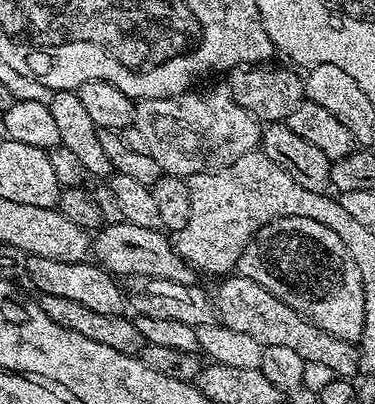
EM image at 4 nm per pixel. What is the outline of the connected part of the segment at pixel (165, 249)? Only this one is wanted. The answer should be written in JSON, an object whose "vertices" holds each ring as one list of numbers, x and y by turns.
{"vertices":[[126,220,118,225,105,225,96,234,91,245,91,253,92,256,97,256,94,257,96,264,121,279,147,275,155,279,171,279,184,285,194,284,195,271,177,254,176,244,164,236,169,238,161,229,135,227]]}

